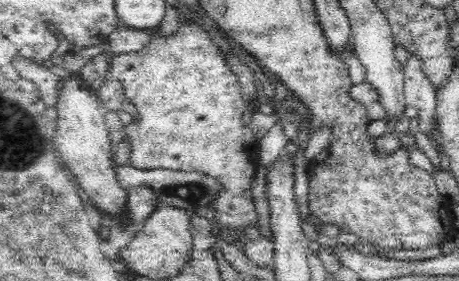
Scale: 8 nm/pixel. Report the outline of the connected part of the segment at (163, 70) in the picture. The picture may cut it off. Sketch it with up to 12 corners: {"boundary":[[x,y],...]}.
{"boundary":[[206,27],[115,55],[138,170],[220,184],[216,227],[258,227],[259,142]]}

